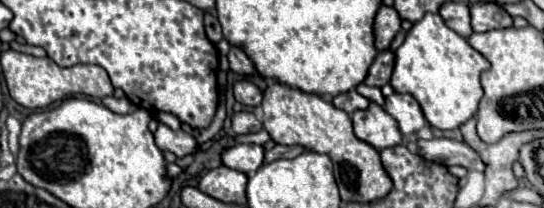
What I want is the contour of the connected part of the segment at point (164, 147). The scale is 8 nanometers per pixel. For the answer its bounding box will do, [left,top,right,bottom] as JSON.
[155,123,199,159]

